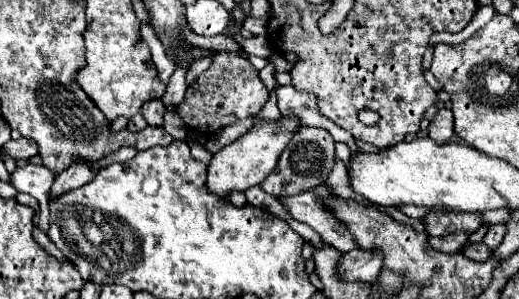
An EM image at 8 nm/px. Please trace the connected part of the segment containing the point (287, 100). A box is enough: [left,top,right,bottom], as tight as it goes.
[276,86,359,155]

